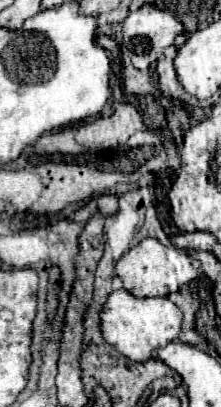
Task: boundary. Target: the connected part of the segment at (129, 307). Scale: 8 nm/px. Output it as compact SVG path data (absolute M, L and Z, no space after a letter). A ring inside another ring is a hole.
M116 290L108 296L102 310L102 336L118 352L132 362L148 362L154 352L180 336L182 310L166 296L162 298L136 298L128 290Z

